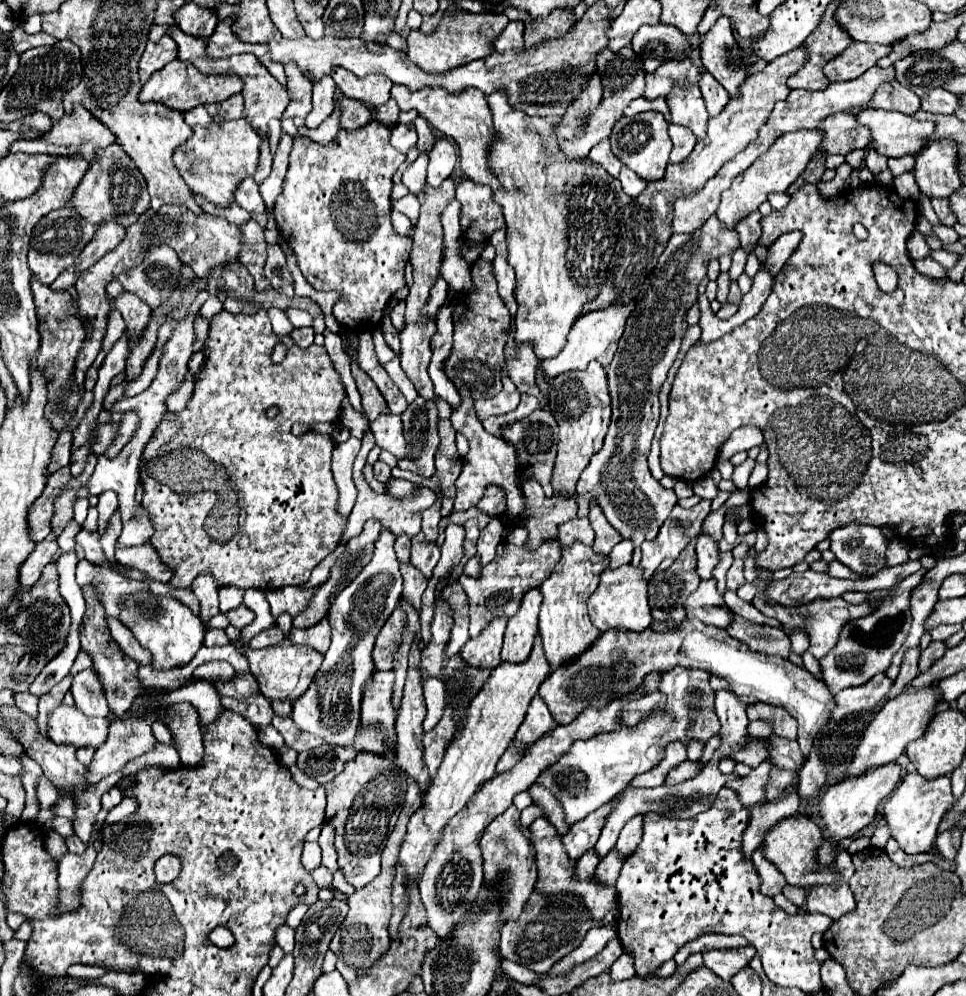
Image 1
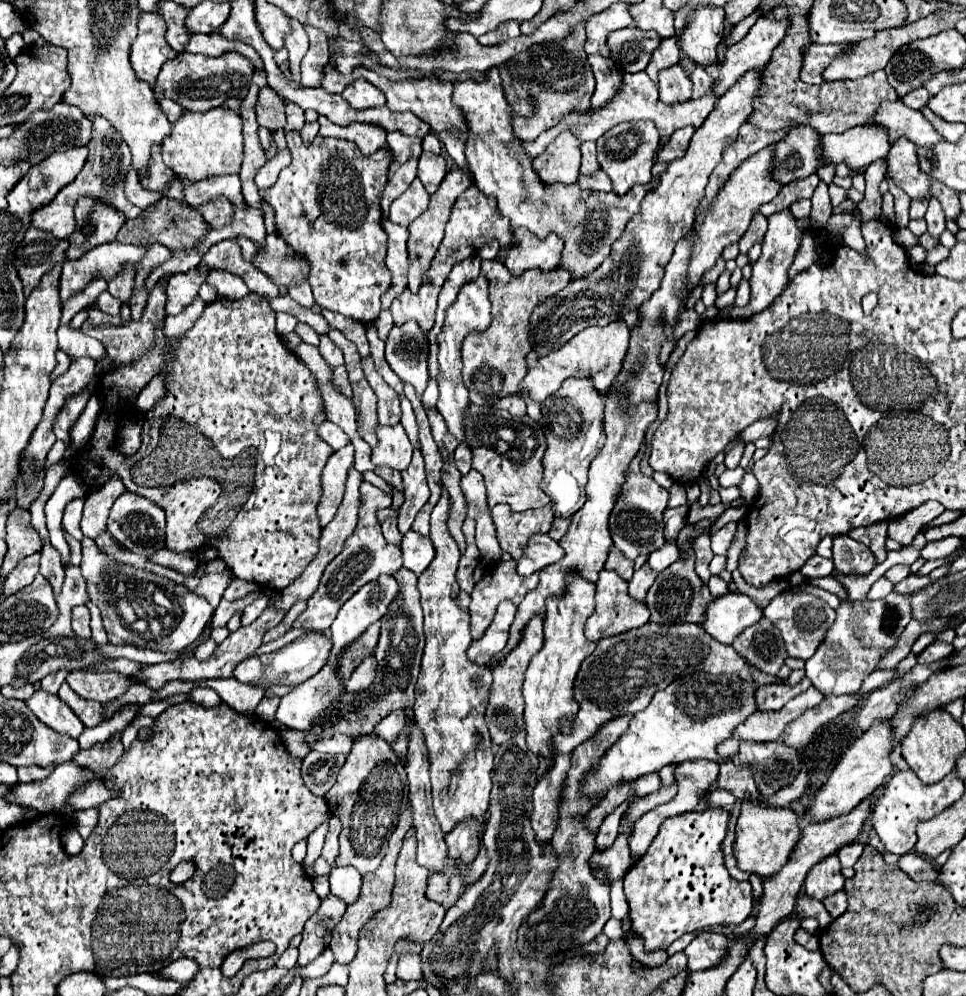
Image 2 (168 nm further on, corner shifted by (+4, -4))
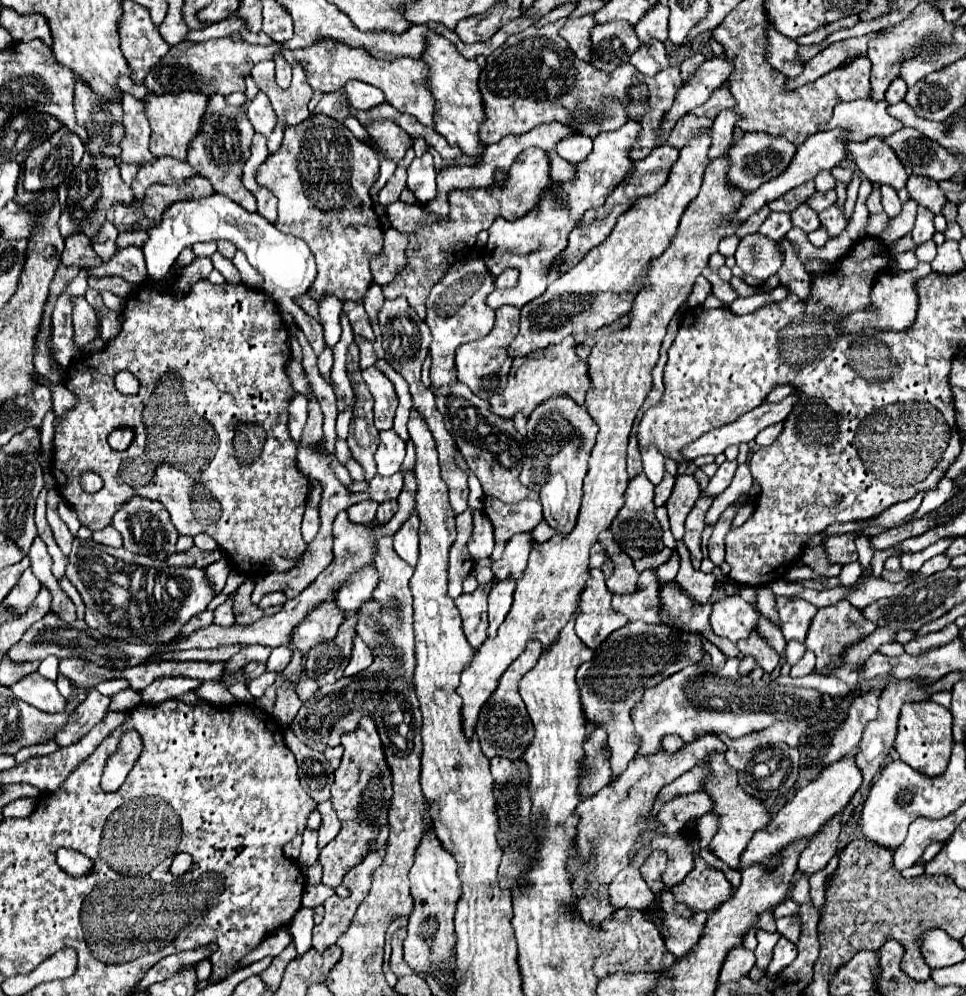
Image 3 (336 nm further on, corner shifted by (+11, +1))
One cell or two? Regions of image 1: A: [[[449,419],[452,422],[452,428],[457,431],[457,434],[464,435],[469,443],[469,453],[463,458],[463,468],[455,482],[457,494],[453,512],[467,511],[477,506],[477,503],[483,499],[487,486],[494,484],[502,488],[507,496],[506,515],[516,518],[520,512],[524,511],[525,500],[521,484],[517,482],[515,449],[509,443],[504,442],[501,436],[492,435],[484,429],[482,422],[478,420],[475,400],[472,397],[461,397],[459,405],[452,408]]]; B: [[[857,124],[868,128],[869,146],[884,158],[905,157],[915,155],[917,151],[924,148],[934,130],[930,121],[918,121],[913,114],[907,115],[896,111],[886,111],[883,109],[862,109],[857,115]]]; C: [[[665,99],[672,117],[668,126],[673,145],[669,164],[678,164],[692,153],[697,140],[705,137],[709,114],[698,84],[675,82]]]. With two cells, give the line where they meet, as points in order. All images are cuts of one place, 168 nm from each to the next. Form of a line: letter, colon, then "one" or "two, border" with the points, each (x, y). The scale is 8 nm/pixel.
A: one
B: one
C: two, border (672, 124), (676, 123), (689, 128), (697, 139)

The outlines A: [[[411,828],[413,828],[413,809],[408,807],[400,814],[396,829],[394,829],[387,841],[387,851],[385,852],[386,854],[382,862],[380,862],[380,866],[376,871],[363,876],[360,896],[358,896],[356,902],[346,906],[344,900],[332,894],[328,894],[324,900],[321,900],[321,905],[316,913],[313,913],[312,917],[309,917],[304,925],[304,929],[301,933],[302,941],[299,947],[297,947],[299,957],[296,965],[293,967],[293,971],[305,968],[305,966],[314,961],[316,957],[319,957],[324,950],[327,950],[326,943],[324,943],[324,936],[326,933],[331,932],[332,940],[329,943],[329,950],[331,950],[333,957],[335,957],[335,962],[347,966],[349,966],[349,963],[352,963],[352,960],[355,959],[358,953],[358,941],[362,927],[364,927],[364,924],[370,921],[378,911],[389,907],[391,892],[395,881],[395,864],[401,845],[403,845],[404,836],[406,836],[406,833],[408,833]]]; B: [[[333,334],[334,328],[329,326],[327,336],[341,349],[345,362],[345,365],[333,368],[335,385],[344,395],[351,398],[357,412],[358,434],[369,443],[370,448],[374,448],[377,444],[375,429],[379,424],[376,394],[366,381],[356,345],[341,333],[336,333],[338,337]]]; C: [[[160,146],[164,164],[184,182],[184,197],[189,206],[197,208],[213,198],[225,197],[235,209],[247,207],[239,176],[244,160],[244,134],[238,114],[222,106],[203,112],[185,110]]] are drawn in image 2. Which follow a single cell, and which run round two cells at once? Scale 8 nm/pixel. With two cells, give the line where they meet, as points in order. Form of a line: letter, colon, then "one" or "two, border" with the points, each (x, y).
A: two, border (347, 906), (340, 920), (335, 925), (333, 932)
B: two, border (345, 365), (350, 383), (351, 397)
C: two, border (238, 174), (228, 173), (210, 176), (195, 182), (183, 177), (181, 178)

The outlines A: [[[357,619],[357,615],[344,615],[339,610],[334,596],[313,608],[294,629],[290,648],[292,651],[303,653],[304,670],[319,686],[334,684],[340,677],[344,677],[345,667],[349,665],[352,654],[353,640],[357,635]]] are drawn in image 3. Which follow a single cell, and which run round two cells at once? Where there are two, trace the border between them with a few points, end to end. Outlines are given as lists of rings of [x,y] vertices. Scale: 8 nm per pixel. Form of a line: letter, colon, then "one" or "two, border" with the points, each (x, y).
A: two, border (346, 615), (338, 626), (336, 634), (330, 640), (325, 640), (310, 647), (303, 654)

